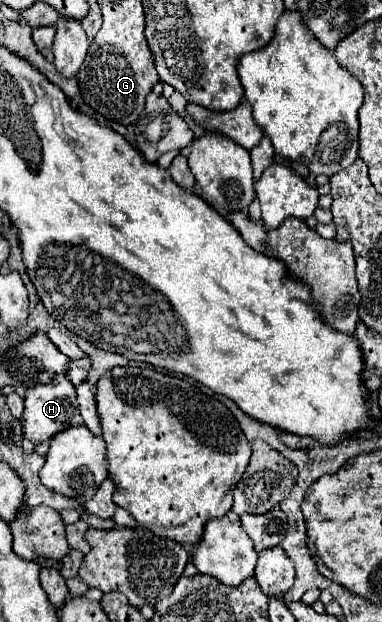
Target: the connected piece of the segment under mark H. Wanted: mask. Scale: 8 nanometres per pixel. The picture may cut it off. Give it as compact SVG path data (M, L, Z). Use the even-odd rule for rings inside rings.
M55 376L51 384L37 384L25 394L25 412L23 412L23 430L25 436L33 444L41 444L45 440L51 440L57 432L81 426L83 418L79 416L77 398L75 398L75 386L67 380L67 376Z

